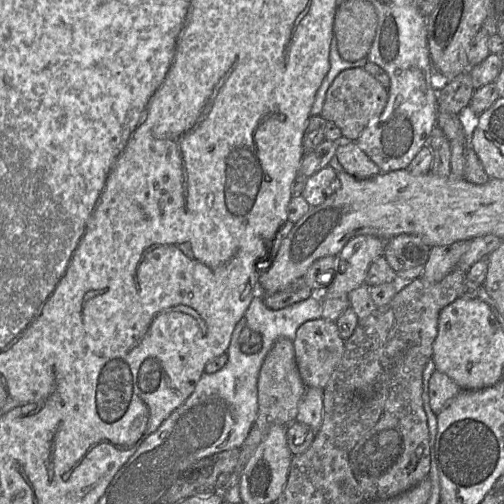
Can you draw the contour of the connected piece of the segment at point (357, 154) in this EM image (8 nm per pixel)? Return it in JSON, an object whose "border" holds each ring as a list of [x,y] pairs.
{"border":[[[341,141],[335,152],[343,170],[356,178],[371,178],[381,173],[379,167],[357,146],[355,141]]]}

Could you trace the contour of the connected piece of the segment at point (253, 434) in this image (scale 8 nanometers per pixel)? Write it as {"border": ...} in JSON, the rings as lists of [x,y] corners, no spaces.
{"border":[[[281,337],[274,343],[261,366],[257,388],[258,415],[246,440],[240,447],[239,460],[234,472],[232,472],[233,485],[238,485],[242,471],[270,428],[278,424],[288,425],[296,420],[298,405],[307,387],[304,385],[298,371],[293,341]]]}

